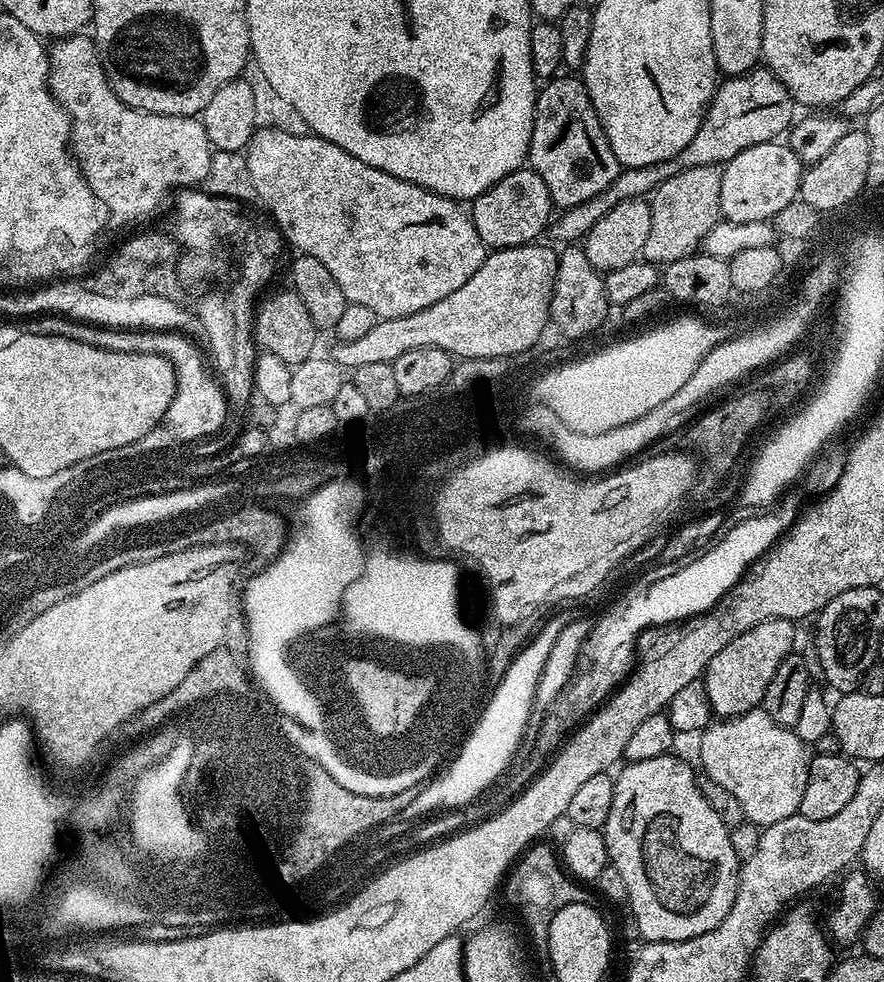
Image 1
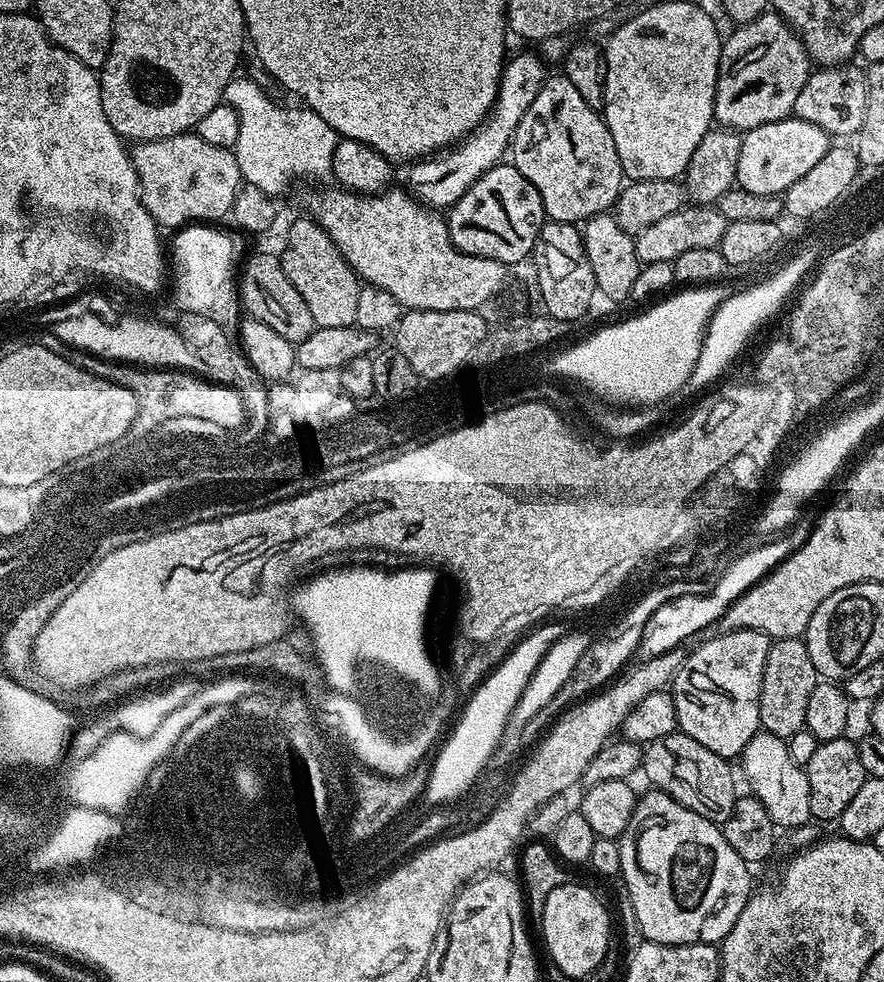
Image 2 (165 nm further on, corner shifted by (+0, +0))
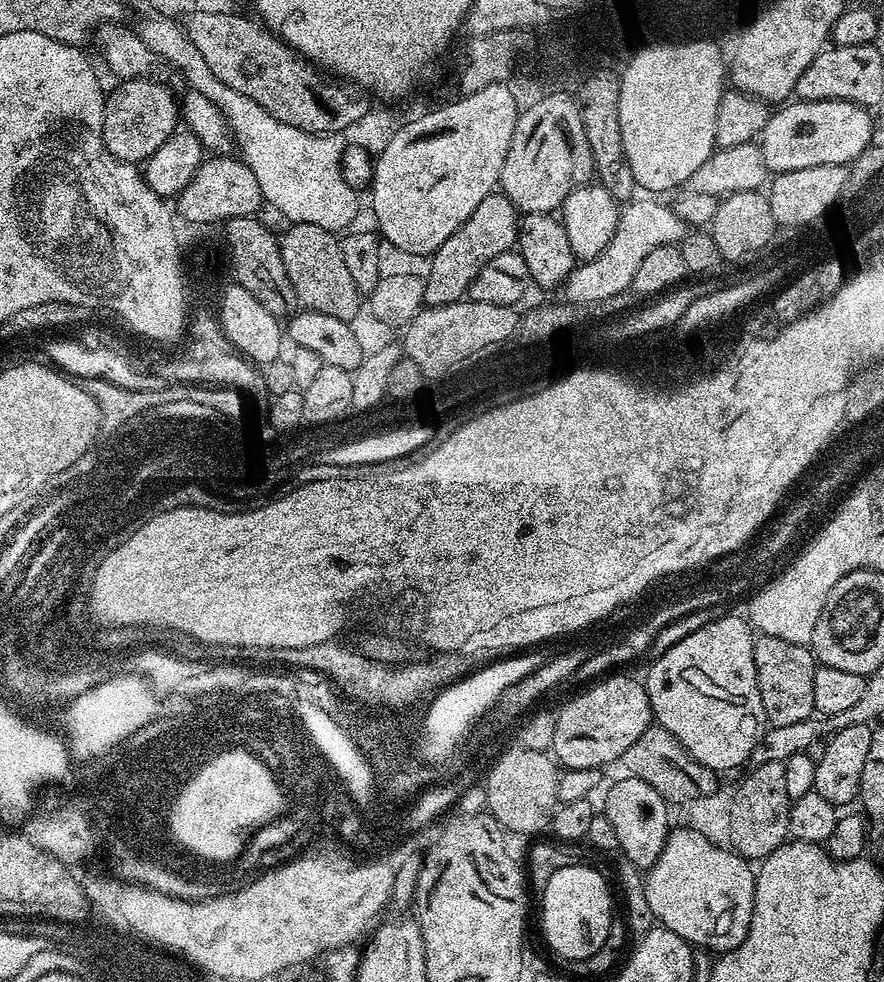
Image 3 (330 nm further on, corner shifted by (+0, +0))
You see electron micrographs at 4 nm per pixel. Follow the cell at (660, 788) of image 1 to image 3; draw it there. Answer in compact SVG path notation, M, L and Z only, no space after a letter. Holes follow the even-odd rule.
M679 826L669 831L658 862L644 876L651 919L697 949L713 948L716 954L734 950L746 938L755 889L756 877L749 861L728 848L716 847L698 830Z

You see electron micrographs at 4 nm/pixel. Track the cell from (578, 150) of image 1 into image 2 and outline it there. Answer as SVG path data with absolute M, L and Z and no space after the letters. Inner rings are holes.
M563 74L549 75L542 90L538 90L538 98L534 98L526 114L522 114L522 122L518 122L512 135L510 163L522 178L526 178L526 182L530 182L530 186L534 186L534 190L538 190L545 217L563 224L580 226L592 216L607 213L626 187L626 177L618 162L618 150L614 150L614 138L610 138L603 115L586 104L577 87Z

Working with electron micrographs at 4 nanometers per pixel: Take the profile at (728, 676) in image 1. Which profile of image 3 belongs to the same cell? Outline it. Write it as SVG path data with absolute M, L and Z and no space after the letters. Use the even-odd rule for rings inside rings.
M743 615L740 616L716 616L708 624L701 626L700 629L696 629L688 636L682 637L680 641L666 650L661 656L657 656L652 660L653 664L648 668L648 677L643 677L642 680L644 689L647 690L650 698L655 723L669 731L698 763L717 774L728 772L731 768L738 767L739 764L747 765L751 752L763 739L766 731L766 721L762 710L762 694L758 694L758 678L754 670L754 629Z

